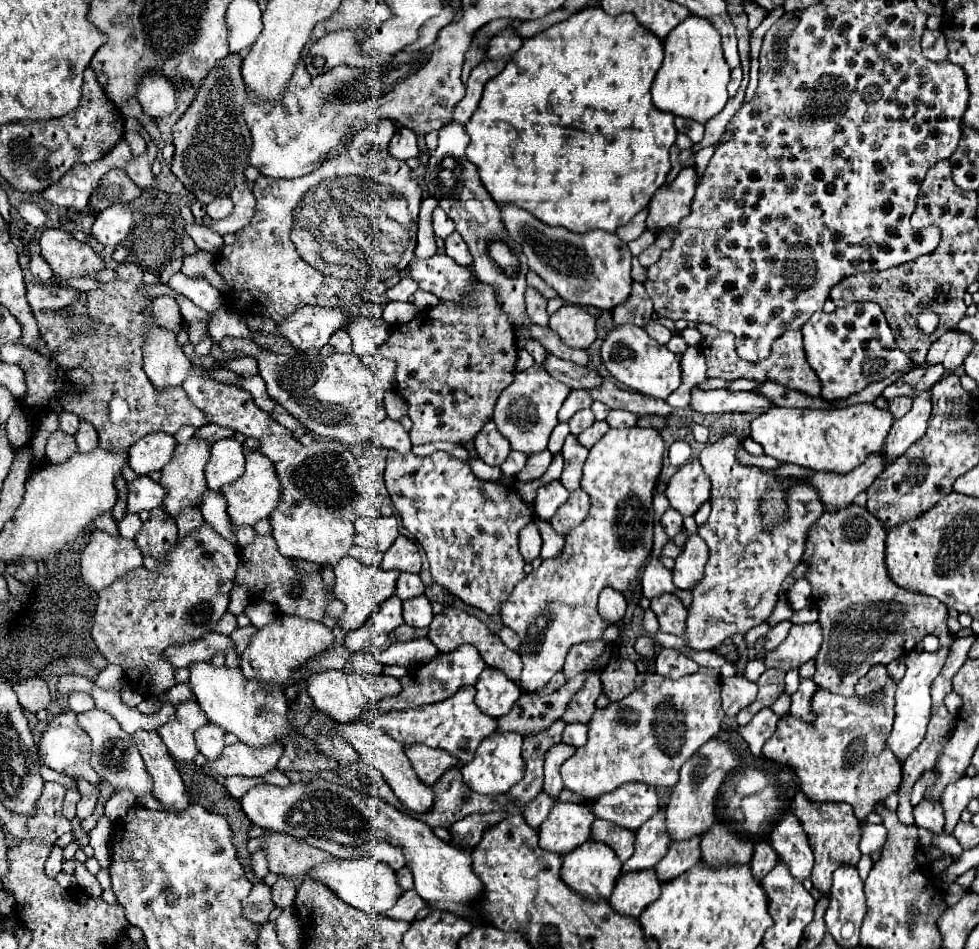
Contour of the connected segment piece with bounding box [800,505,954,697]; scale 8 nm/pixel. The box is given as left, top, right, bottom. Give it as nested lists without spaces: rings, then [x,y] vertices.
[[[850,505],[838,513],[824,513],[812,533],[808,533],[808,547],[804,549],[804,561],[808,565],[806,579],[812,587],[812,603],[818,609],[818,623],[822,627],[822,647],[816,655],[816,673],[812,681],[820,689],[836,695],[852,697],[860,677],[864,677],[874,665],[888,665],[894,659],[916,649],[924,635],[936,635],[940,645],[952,645],[954,635],[948,629],[948,609],[934,597],[910,593],[892,583],[884,563],[884,539],[886,529],[882,523],[868,513],[868,509]]]

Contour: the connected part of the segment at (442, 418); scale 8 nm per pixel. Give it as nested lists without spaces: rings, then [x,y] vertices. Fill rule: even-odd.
[[[476,283],[474,293],[464,297],[462,305],[442,301],[432,309],[432,319],[418,317],[408,325],[400,327],[400,333],[392,333],[386,345],[380,349],[382,357],[396,361],[396,381],[398,395],[408,403],[408,417],[412,419],[410,437],[414,445],[430,441],[450,441],[466,443],[476,437],[476,433],[492,419],[492,409],[498,395],[514,381],[516,371],[516,333],[508,323],[506,313],[496,303],[496,293],[486,283]]]

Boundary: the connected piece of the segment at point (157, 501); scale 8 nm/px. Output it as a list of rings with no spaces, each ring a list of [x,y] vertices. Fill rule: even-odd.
[[[148,475],[136,477],[132,483],[128,483],[128,505],[126,513],[140,513],[142,509],[156,509],[164,501],[164,487],[160,483],[154,483]]]

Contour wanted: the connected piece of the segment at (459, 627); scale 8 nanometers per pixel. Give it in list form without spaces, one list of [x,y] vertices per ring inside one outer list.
[[[446,607],[440,615],[436,615],[430,623],[430,633],[428,633],[428,639],[438,647],[438,651],[442,653],[450,653],[454,651],[458,645],[474,645],[478,649],[478,653],[482,655],[482,659],[486,661],[488,667],[492,669],[498,669],[502,671],[510,681],[514,681],[518,687],[520,687],[520,669],[522,669],[522,661],[520,661],[520,655],[512,649],[508,649],[498,635],[494,635],[480,619],[464,613],[464,611],[458,611],[458,609],[452,609],[452,607]]]

